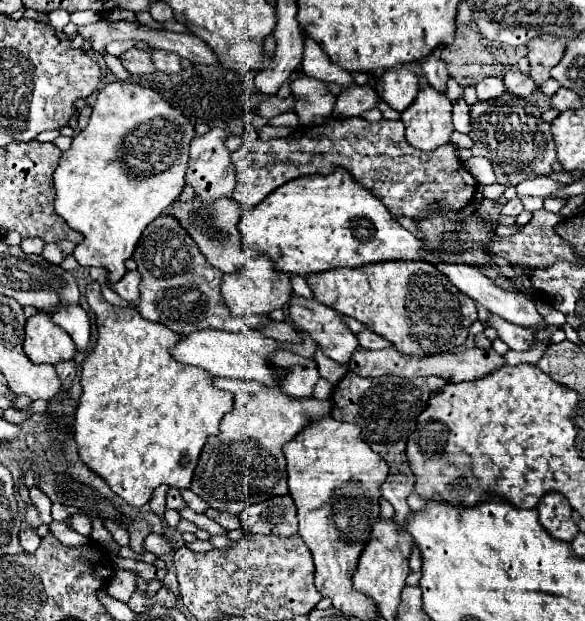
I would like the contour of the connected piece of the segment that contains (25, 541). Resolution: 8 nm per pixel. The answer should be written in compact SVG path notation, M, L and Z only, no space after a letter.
M26 528L26 530L20 532L20 544L26 552L34 552L40 546L40 536L34 530Z

